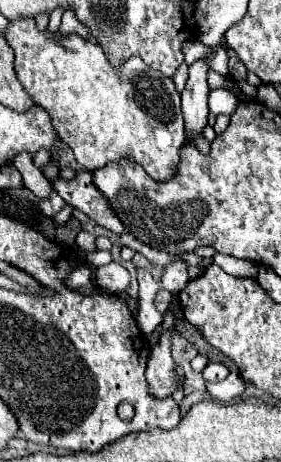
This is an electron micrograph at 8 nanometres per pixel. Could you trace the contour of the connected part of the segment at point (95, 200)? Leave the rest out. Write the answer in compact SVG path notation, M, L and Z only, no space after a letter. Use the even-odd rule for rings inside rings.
M79 172L71 180L63 178L53 178L51 186L57 190L57 194L73 204L77 210L87 214L91 220L95 220L99 226L111 230L113 234L123 234L127 232L121 220L113 214L109 208L109 202L101 196L101 192L93 186L93 176L91 172Z

